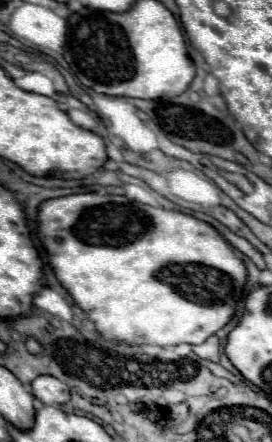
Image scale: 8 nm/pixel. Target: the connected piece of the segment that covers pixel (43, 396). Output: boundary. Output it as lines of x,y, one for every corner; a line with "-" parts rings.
38,376
32,382
32,394
42,404
66,404
70,400
70,388
54,376

